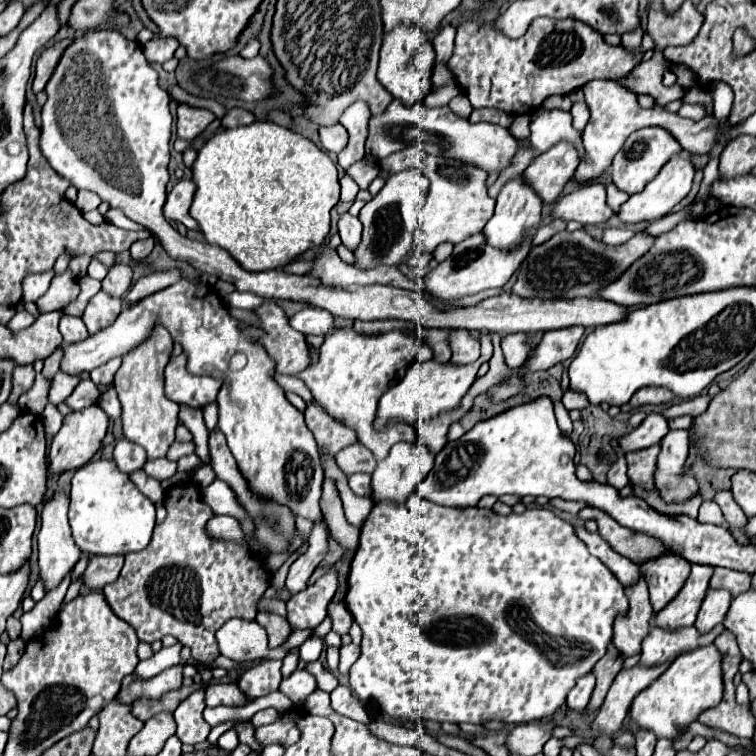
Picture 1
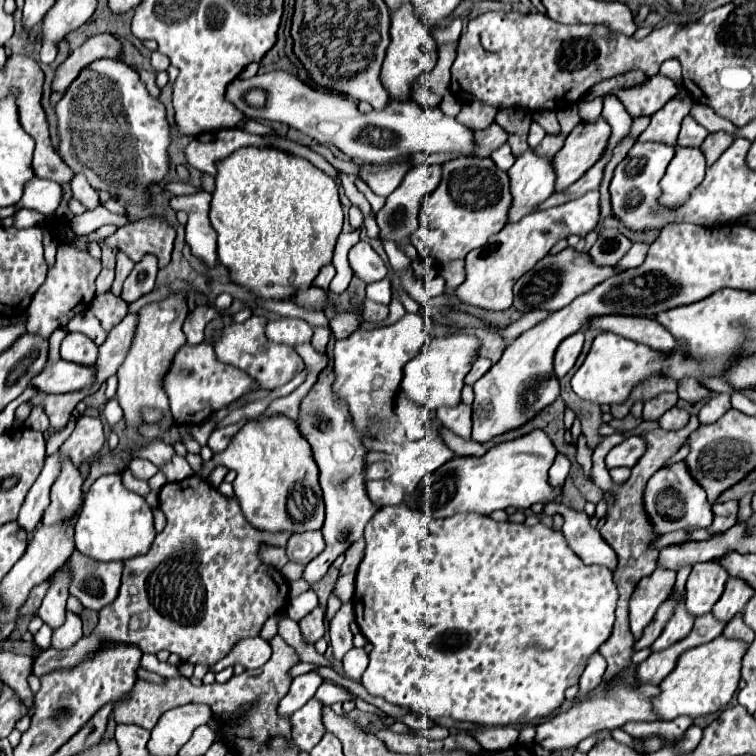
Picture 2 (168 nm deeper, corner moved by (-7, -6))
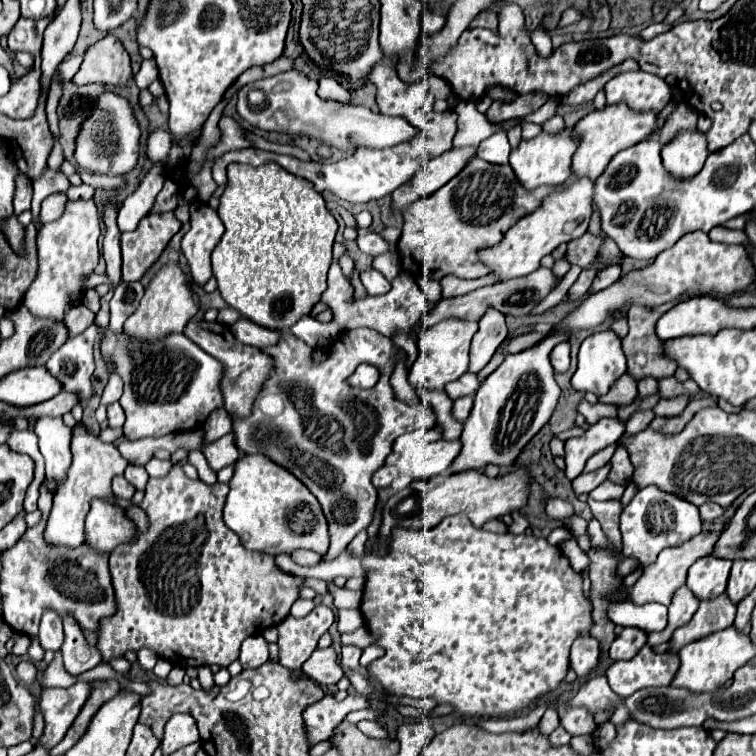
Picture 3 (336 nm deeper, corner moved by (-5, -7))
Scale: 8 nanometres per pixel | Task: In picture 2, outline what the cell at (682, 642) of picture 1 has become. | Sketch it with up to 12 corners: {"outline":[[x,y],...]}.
{"outline":[[682,603],[650,649],[662,651],[692,631],[694,619]]}

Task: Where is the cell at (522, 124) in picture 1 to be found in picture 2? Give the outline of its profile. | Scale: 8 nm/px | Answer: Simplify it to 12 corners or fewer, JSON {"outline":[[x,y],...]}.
{"outline":[[500,109],[496,115],[510,137],[512,155],[528,151],[532,115],[522,109]]}

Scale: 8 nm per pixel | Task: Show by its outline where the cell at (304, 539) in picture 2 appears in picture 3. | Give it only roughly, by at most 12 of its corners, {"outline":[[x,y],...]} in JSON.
{"outline":[[296,550],[290,558],[300,566],[322,560],[312,550]]}

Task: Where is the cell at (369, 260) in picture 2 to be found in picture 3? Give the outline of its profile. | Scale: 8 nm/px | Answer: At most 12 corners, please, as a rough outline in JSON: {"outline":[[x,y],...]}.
{"outline":[[374,268],[360,272],[368,296],[382,296],[390,282]]}

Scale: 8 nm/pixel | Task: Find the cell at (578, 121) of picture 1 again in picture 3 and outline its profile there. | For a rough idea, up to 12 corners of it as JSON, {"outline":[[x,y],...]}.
{"outline":[[622,72],[606,86],[606,102],[662,110],[670,86],[648,72]]}

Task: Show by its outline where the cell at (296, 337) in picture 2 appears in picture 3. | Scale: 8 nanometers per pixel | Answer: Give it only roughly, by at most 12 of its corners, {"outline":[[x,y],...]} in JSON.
{"outline":[[246,318],[230,330],[242,344],[266,348],[280,340],[282,332],[262,328]]}

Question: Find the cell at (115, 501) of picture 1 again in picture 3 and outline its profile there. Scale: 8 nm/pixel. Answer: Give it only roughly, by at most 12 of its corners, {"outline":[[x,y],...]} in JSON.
{"outline":[[94,500],[86,544],[100,552],[132,542],[136,526],[124,510]]}

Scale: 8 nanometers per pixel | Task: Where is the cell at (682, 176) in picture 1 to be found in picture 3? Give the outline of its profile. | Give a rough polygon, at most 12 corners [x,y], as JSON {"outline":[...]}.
{"outline":[[682,130],[662,146],[666,172],[690,178],[708,158],[702,132]]}

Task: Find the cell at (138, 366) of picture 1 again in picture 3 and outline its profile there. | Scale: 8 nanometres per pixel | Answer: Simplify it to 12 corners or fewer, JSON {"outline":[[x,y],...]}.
{"outline":[[178,262],[164,264],[124,332],[158,340],[182,332],[198,298]]}

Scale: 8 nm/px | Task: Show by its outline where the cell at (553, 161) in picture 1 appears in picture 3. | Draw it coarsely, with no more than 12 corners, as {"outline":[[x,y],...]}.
{"outline":[[628,104],[590,112],[574,128],[574,178],[596,180],[614,154],[658,130],[658,112]]}

